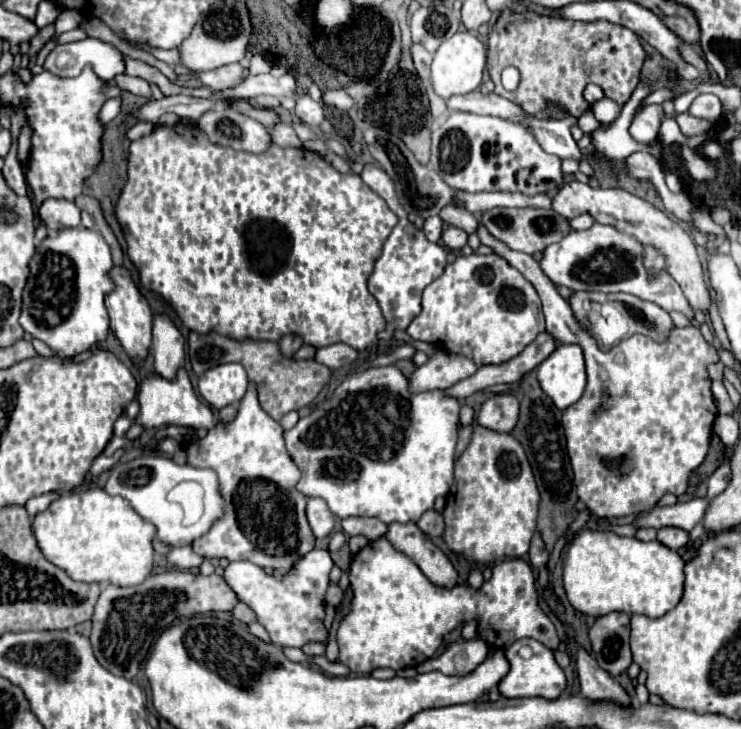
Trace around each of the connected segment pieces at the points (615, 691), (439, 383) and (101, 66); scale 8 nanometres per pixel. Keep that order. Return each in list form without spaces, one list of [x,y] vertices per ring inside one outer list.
[[[576,648],[576,674],[580,680],[580,692],[588,700],[630,704],[630,696],[624,692],[624,688],[610,674],[606,674],[584,648]]]
[[[438,348],[424,366],[418,366],[408,376],[408,386],[412,394],[426,390],[446,390],[452,384],[472,376],[476,370],[478,366],[470,358]]]
[[[84,38],[78,42],[57,44],[44,62],[44,70],[58,78],[78,76],[86,66],[90,66],[106,86],[114,86],[114,78],[124,74],[124,56],[108,42]]]

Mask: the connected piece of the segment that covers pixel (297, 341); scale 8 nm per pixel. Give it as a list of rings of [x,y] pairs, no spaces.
[[[288,334],[288,336],[284,336],[278,344],[280,344],[280,350],[282,350],[282,356],[290,358],[290,356],[292,356],[300,346],[302,346],[302,338]]]

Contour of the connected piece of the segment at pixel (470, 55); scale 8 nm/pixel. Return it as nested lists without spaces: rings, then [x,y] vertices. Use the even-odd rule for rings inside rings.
[[[458,32],[450,40],[442,42],[432,60],[432,84],[438,96],[450,98],[456,94],[468,94],[476,90],[482,82],[482,72],[486,66],[486,46],[470,32]]]

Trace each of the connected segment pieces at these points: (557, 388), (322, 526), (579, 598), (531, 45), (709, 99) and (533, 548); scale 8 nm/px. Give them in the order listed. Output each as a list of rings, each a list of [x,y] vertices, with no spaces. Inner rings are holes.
[[[558,344],[536,370],[540,388],[560,410],[566,410],[584,394],[586,370],[584,354],[578,344]]]
[[[310,498],[306,504],[306,516],[316,538],[326,538],[334,528],[334,514],[322,502],[322,498]]]
[[[582,530],[568,546],[564,590],[570,604],[590,616],[626,612],[660,618],[682,600],[684,560],[658,540],[642,542],[638,538],[616,536],[610,530]]]
[[[504,10],[490,34],[488,74],[496,84],[494,92],[498,96],[508,98],[530,114],[540,112],[546,108],[548,102],[554,102],[570,116],[580,118],[586,110],[590,110],[590,104],[582,96],[588,82],[598,84],[604,90],[606,98],[622,106],[640,80],[644,58],[646,52],[640,44],[640,38],[624,26],[606,20],[584,24],[558,20],[536,12],[512,14]],[[506,66],[516,66],[520,70],[520,86],[514,92],[506,92],[500,84],[500,72]]]
[[[702,94],[698,96],[690,110],[688,110],[692,116],[696,118],[707,119],[714,121],[718,119],[722,113],[722,104],[717,96],[714,94]]]
[[[536,534],[532,538],[532,544],[530,544],[530,562],[532,562],[532,567],[542,568],[548,563],[548,552],[544,548],[544,542],[540,538],[540,534]]]

